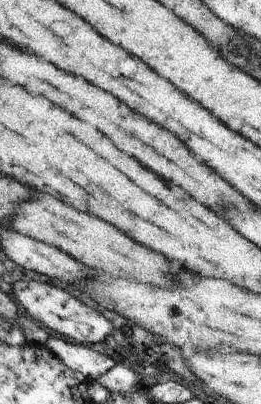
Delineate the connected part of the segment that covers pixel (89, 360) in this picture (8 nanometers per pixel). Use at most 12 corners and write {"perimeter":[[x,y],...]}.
{"perimeter":[[48,336],[46,348],[75,371],[98,379],[115,364],[88,346]]}

